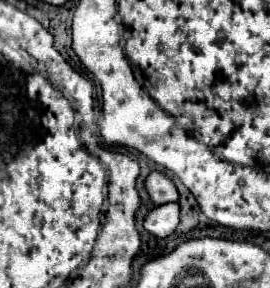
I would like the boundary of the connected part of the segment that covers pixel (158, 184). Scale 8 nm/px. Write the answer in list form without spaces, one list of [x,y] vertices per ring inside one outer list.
[[[150,172],[150,176],[146,178],[146,190],[148,190],[150,200],[156,206],[166,204],[166,202],[178,202],[180,198],[174,182],[162,172]]]

